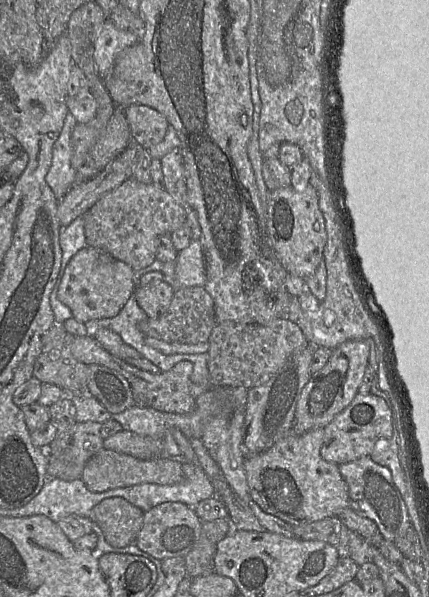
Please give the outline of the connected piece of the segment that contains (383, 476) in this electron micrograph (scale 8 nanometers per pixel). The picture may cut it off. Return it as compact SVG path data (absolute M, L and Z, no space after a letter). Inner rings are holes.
M364 456L352 462L340 464L339 470L349 487L350 508L373 520L379 528L382 539L394 542L398 535L402 535L412 526L405 501L388 467L377 464L370 456Z

